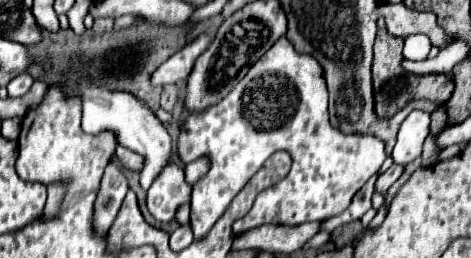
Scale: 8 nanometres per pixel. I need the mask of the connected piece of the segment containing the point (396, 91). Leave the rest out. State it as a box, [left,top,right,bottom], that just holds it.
[373,18,453,118]

